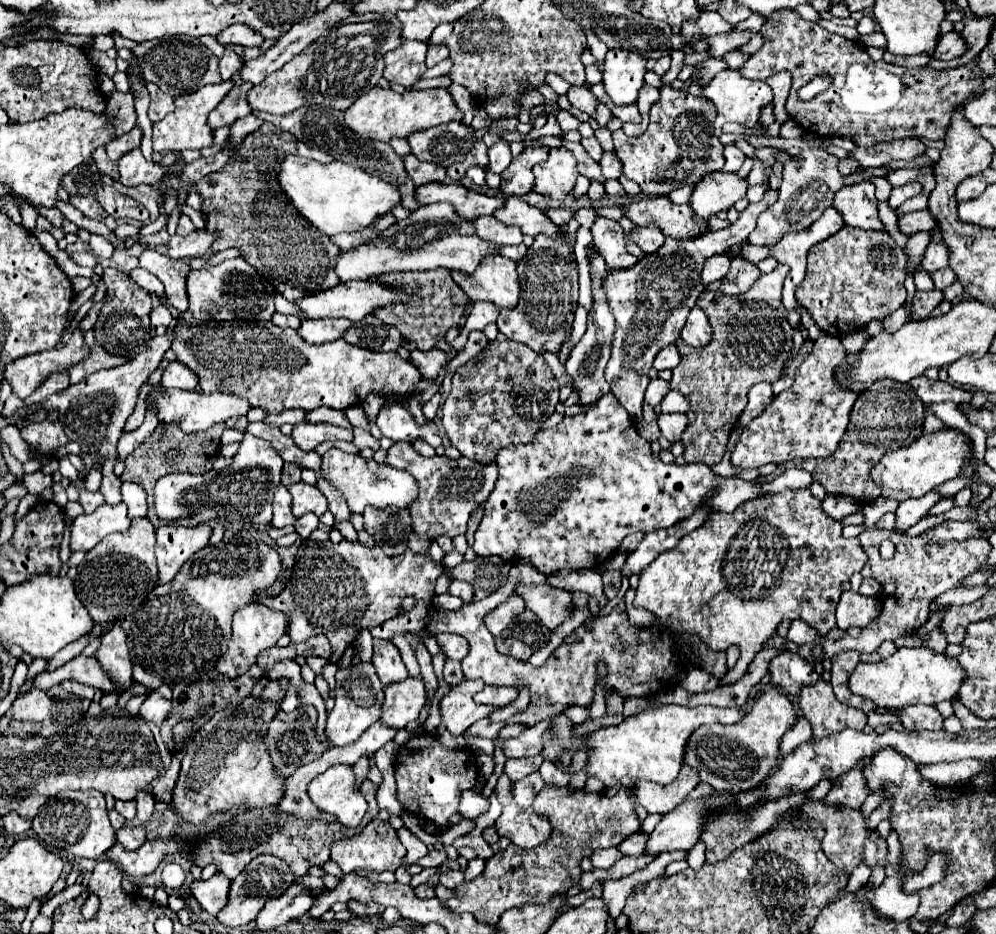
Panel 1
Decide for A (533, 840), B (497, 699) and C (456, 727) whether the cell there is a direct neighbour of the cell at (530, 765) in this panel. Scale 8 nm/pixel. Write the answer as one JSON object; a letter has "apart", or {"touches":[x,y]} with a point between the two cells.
{"A":{"touches":[508,777]},"B":"apart","C":"apart"}

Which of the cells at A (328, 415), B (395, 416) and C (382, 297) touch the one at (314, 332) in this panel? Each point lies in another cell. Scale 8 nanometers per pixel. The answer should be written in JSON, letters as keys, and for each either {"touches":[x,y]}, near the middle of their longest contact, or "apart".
{"A":"apart","B":"apart","C":{"touches":[330,318]}}

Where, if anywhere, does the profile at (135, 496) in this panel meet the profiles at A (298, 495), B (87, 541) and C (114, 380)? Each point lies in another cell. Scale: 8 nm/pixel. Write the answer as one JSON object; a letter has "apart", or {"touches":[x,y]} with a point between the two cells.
{"A":"apart","B":{"touches":[126,509]},"C":{"touches":[120,492]}}

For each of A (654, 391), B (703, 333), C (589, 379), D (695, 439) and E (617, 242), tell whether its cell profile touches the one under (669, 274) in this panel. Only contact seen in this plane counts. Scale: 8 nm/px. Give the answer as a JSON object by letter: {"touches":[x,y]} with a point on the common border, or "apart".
{"A":{"touches":[645,392]},"B":{"touches":[685,321]},"C":{"touches":[612,335]},"D":{"touches":[698,297]},"E":{"touches":[622,267]}}

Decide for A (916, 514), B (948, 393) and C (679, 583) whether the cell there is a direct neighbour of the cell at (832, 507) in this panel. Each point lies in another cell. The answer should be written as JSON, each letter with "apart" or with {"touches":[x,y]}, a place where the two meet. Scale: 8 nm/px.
{"A":"apart","B":"apart","C":{"touches":[827,514]}}

